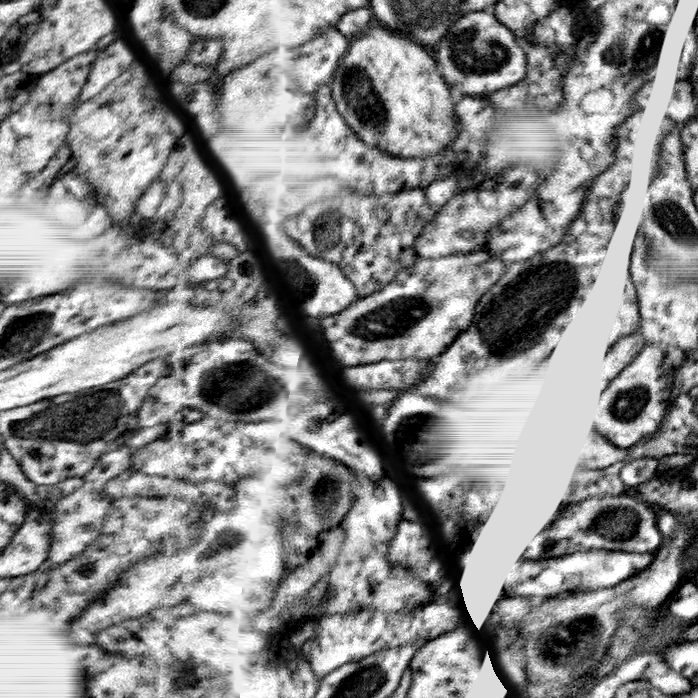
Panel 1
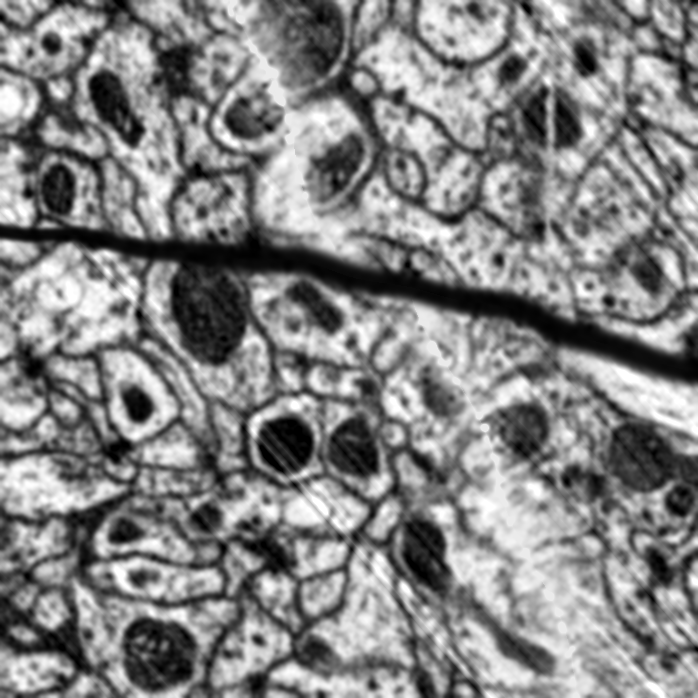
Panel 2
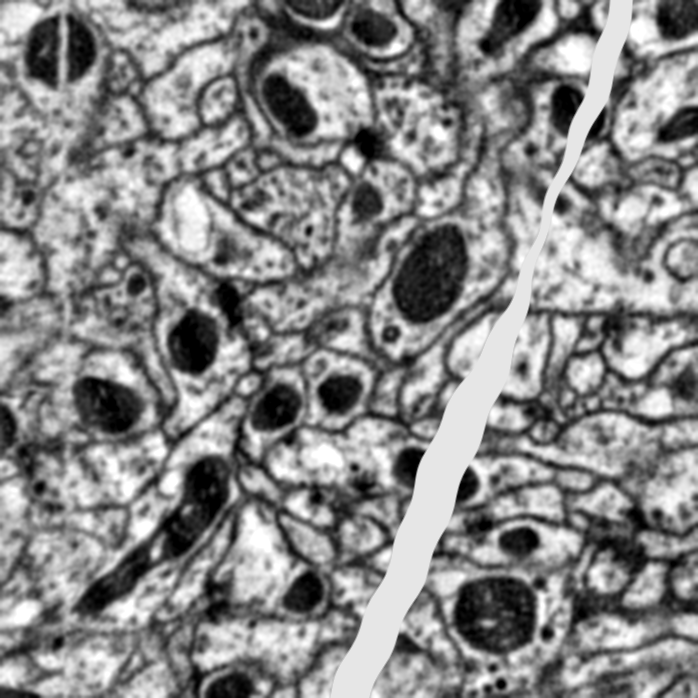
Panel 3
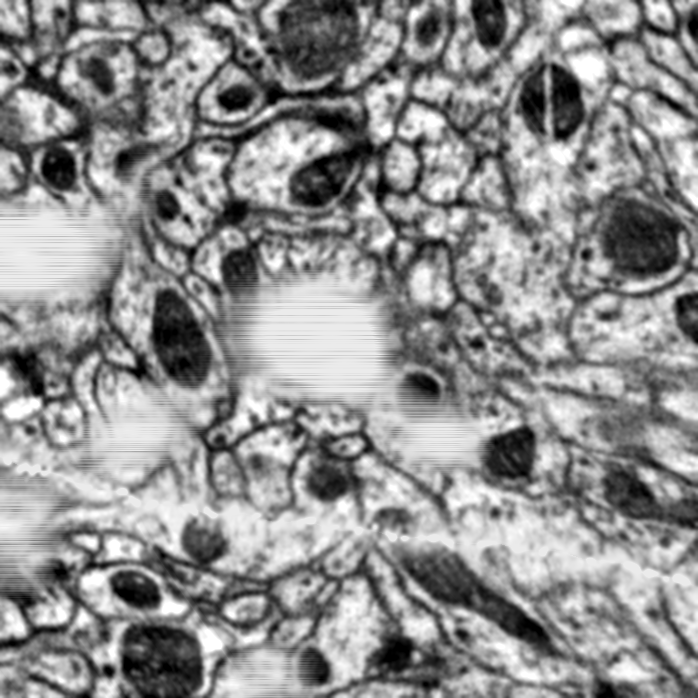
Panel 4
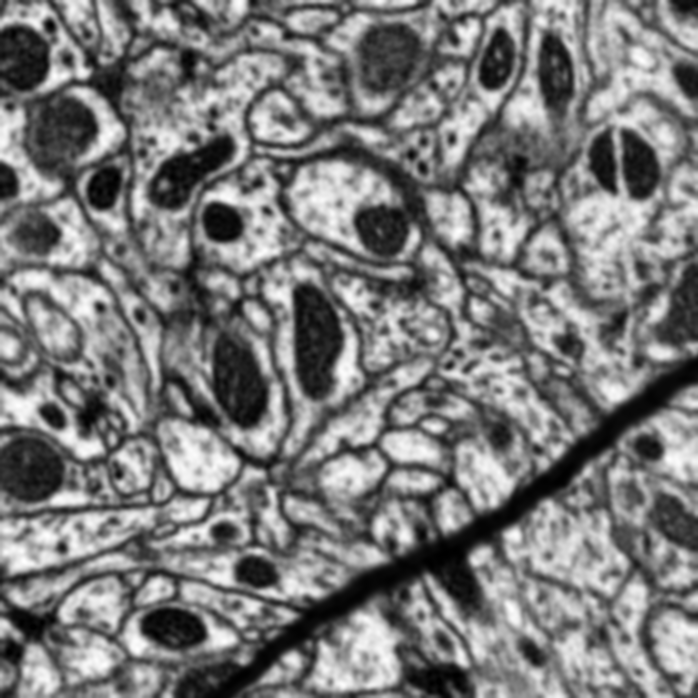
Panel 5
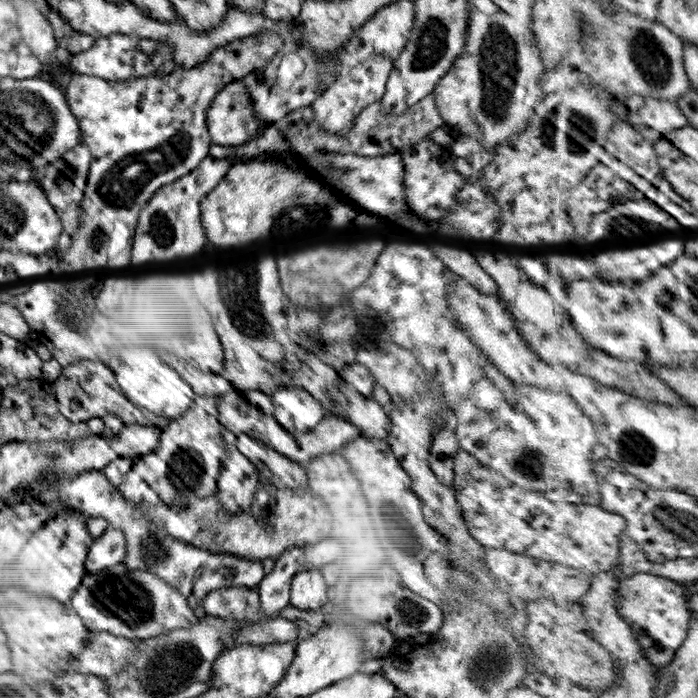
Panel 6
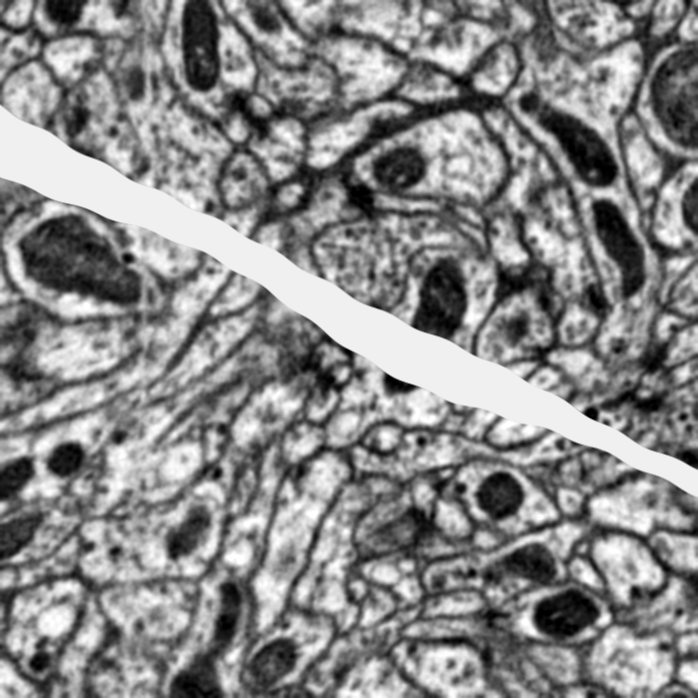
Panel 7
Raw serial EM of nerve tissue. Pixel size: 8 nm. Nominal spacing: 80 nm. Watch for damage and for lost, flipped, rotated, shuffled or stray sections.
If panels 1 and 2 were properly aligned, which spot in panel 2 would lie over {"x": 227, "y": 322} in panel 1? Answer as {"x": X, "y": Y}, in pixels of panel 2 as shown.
{"x": 516, "y": 355}

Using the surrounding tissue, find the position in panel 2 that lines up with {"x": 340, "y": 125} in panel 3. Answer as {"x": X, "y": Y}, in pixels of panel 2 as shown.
{"x": 282, "y": 225}

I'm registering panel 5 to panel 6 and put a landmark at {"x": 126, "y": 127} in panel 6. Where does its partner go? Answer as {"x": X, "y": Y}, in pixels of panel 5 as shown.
{"x": 167, "y": 133}

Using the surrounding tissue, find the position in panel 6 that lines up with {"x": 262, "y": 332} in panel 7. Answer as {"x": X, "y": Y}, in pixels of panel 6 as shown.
{"x": 430, "y": 303}

